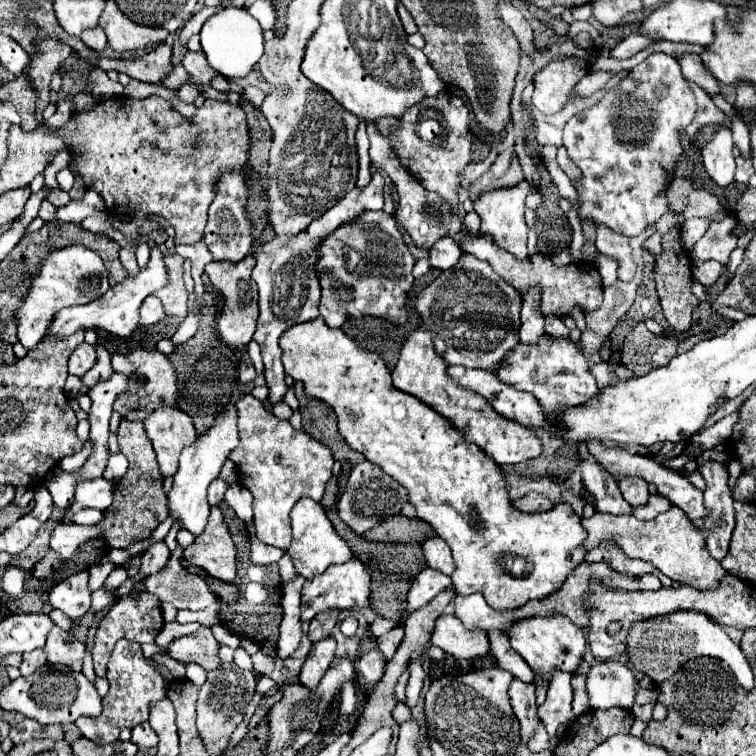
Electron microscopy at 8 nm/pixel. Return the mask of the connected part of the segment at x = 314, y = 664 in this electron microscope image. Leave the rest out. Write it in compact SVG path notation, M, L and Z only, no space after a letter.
M324 638L324 640L316 642L312 646L302 670L300 670L298 682L306 688L316 688L332 664L334 652L336 652L336 640L334 638Z

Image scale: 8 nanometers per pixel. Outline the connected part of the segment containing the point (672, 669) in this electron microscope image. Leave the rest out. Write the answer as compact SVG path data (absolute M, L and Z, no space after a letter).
M670 612L668 616L652 616L652 620L640 620L632 624L630 634L626 638L626 658L628 664L648 676L656 686L670 676L676 674L688 660L710 656L722 660L730 666L736 682L748 692L754 688L754 674L752 668L742 654L740 646L736 646L722 630L720 624L708 620L708 616L700 612Z

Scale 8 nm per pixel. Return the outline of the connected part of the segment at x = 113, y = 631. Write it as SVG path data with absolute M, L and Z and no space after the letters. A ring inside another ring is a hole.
M140 592L136 598L132 594L126 594L114 602L114 606L104 614L102 622L98 624L96 636L94 636L94 648L92 648L92 658L94 658L94 672L96 676L106 676L106 664L112 654L114 644L120 638L128 638L138 644L154 644L156 636L162 630L162 610L160 610L160 600L158 596L152 596L150 592Z

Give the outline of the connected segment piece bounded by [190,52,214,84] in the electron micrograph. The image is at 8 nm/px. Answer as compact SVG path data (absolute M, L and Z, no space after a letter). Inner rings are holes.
M196 52L196 68L190 74L196 78L196 84L210 84L214 70L208 66L206 56L202 52Z

